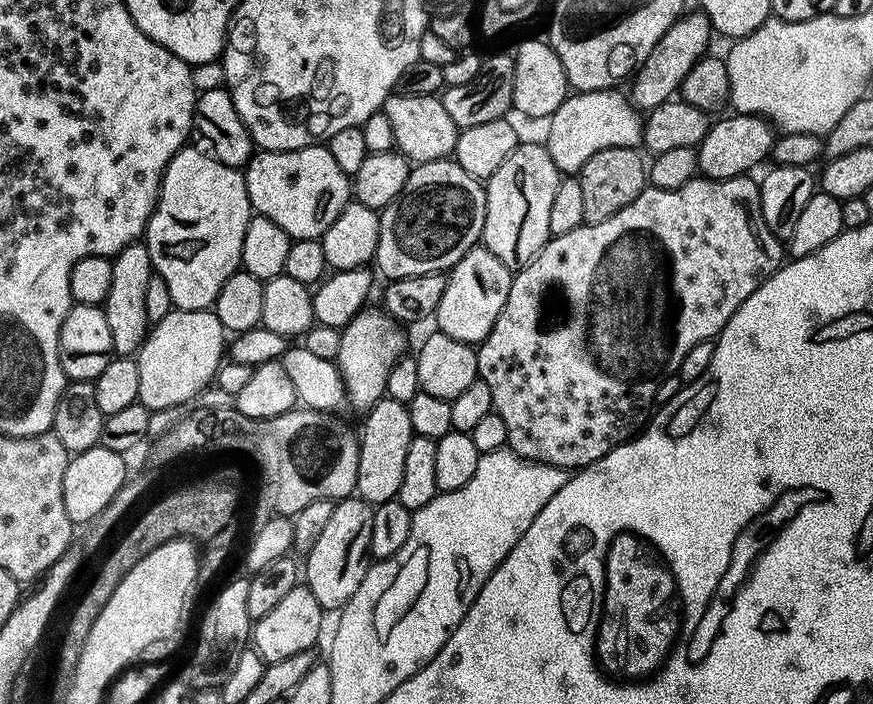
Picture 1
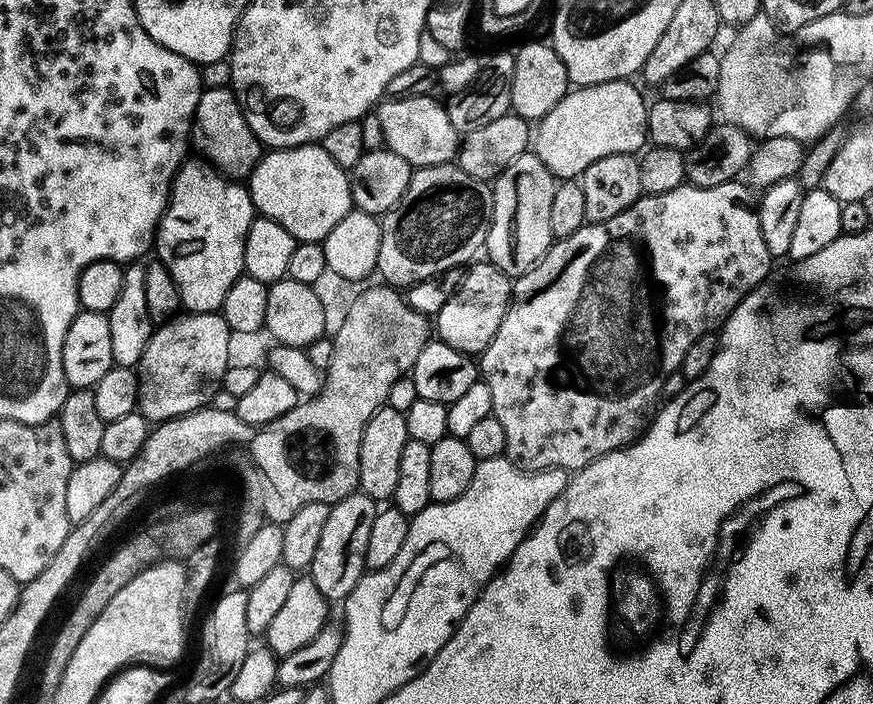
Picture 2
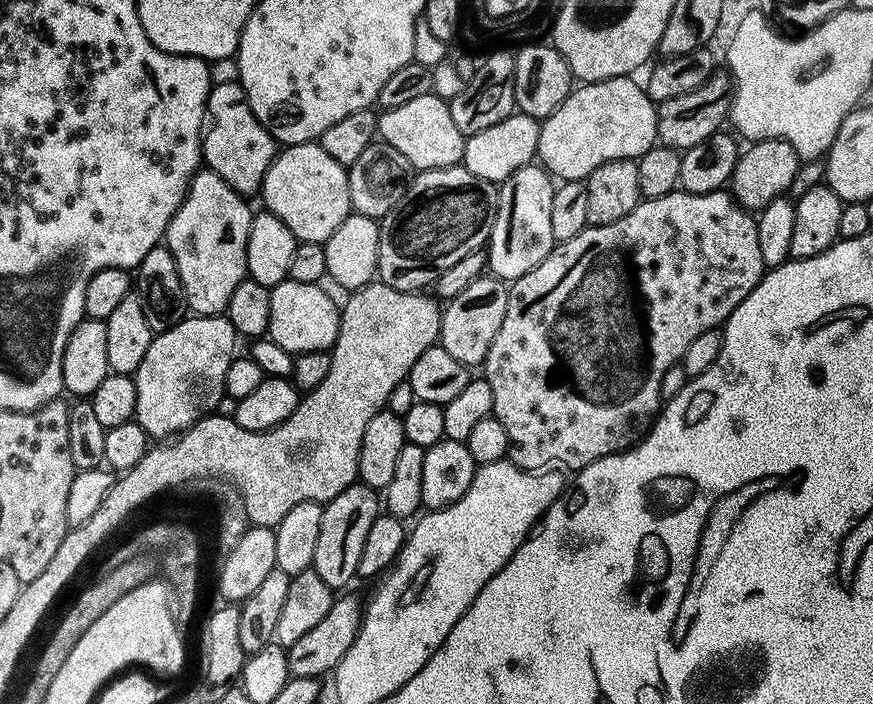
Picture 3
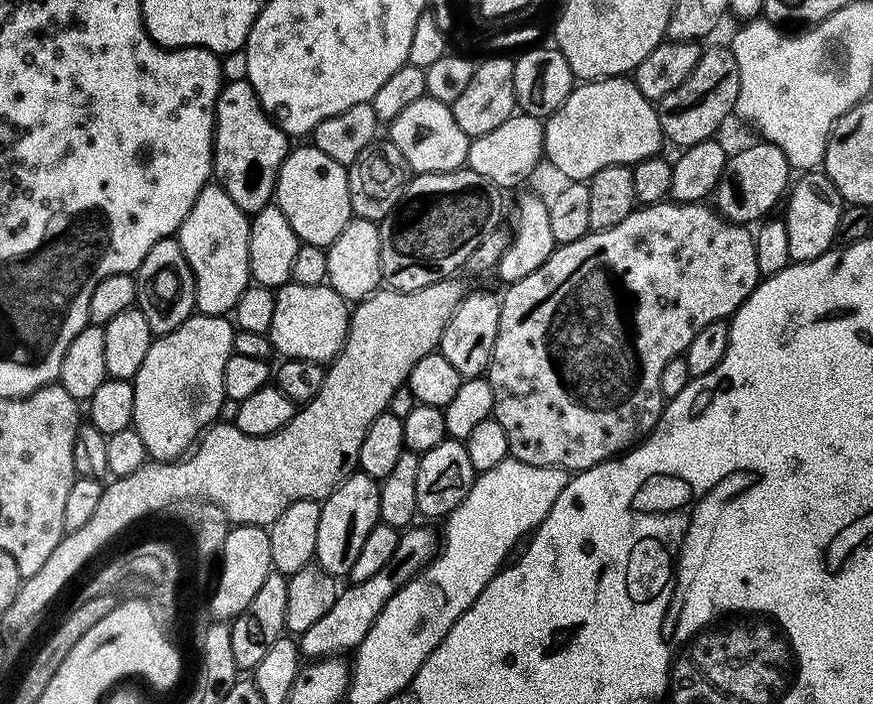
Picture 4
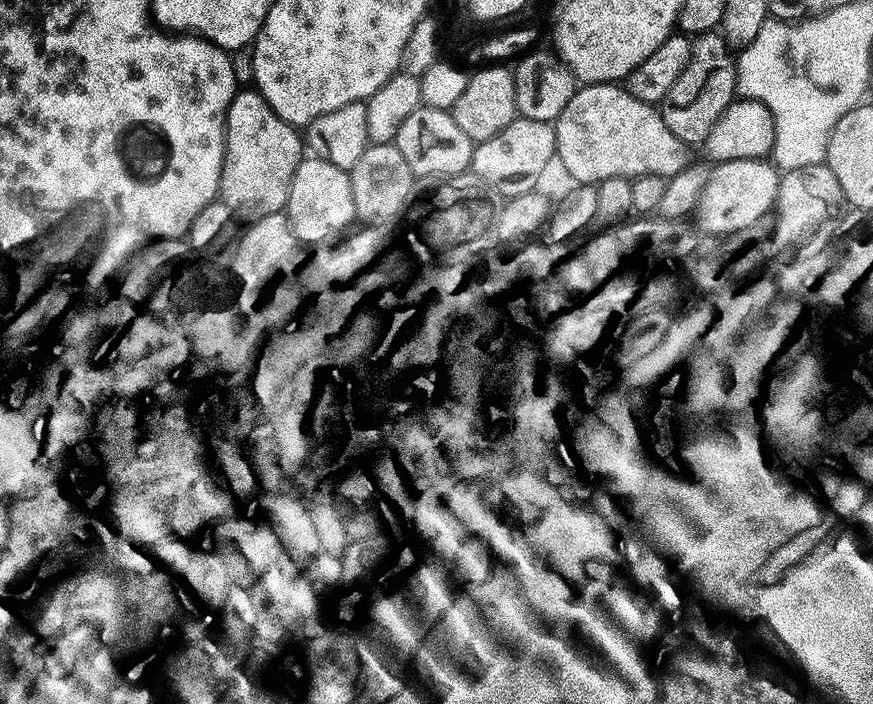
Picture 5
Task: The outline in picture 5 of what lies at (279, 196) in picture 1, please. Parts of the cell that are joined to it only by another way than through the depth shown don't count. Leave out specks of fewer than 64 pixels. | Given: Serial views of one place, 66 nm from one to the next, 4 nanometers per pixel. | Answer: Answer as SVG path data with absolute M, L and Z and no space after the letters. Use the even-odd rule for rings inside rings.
M314 155L301 159L298 170L294 170L294 178L290 182L286 215L294 226L301 245L335 245L353 227L356 220L354 194L350 190L348 172L334 166L334 162L326 162Z

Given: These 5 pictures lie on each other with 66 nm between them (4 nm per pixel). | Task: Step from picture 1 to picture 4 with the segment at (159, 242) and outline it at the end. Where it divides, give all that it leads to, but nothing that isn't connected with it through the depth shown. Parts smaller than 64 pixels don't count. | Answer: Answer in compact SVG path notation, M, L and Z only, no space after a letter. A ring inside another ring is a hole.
M210 182L198 194L190 214L182 222L178 239L196 283L196 312L201 316L228 316L250 285L248 243L249 213L234 203L220 185Z

